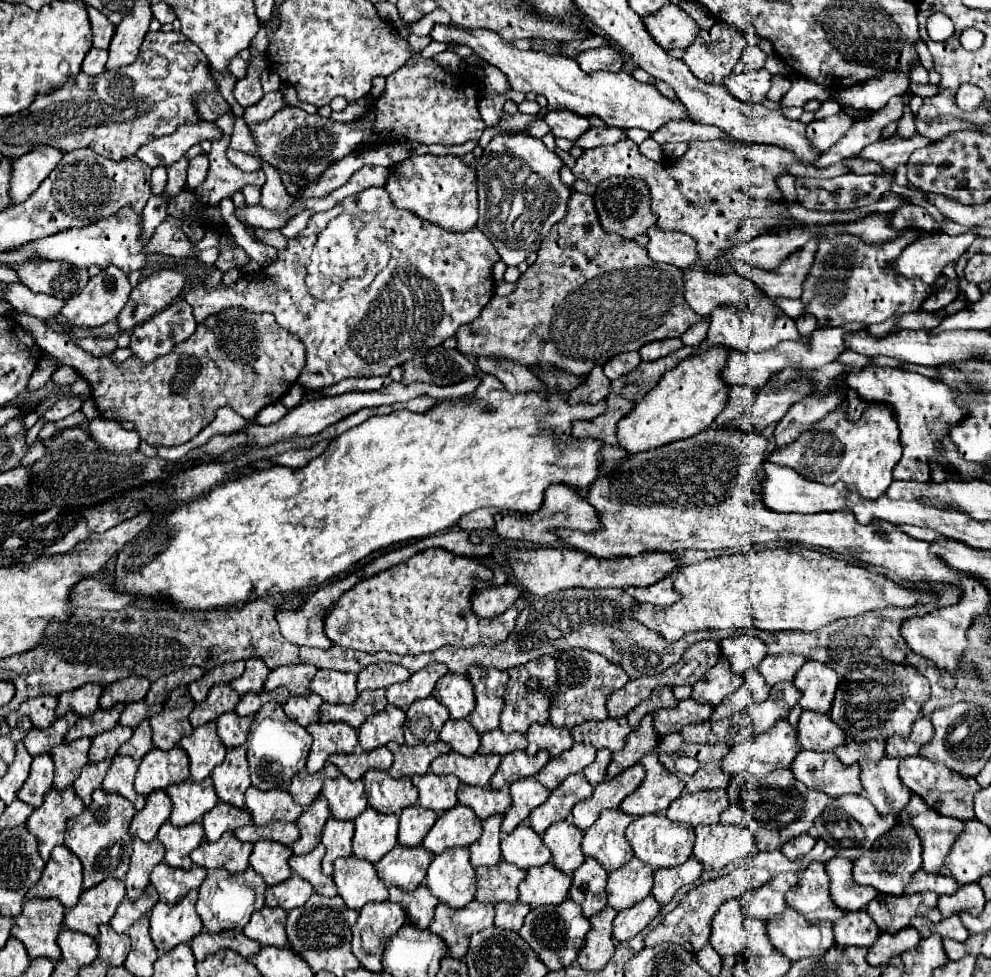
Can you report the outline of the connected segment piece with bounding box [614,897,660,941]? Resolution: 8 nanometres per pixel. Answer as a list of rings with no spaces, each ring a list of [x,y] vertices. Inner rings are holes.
[[[654,897],[642,899],[638,905],[632,905],[624,911],[620,911],[614,919],[614,937],[618,941],[628,941],[634,935],[638,935],[656,915],[660,913],[660,905],[654,901]]]

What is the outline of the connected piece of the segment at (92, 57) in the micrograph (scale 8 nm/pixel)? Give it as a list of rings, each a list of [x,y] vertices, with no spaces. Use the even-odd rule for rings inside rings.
[[[92,47],[82,63],[82,71],[88,75],[100,75],[104,71],[104,63],[108,59],[108,51],[106,49],[96,49]]]

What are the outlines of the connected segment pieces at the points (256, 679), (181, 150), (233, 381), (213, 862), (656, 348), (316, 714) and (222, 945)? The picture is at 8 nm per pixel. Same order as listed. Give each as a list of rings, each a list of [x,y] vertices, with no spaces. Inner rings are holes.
[[[248,659],[246,661],[246,671],[242,673],[242,677],[234,679],[230,683],[230,687],[236,689],[240,695],[244,695],[248,691],[260,693],[266,675],[268,675],[268,667],[266,667],[266,663],[262,659]]]
[[[202,121],[196,125],[180,125],[172,135],[166,137],[158,137],[146,145],[142,145],[142,149],[138,149],[136,157],[146,163],[148,167],[170,167],[172,163],[176,163],[180,157],[184,157],[184,153],[196,145],[202,143],[206,139],[216,141],[220,139],[220,129],[214,123]]]
[[[228,309],[208,317],[192,337],[150,365],[130,357],[120,367],[110,357],[92,357],[82,351],[64,335],[48,329],[42,319],[20,313],[18,323],[32,333],[40,349],[74,367],[92,385],[100,415],[132,421],[140,439],[152,447],[190,441],[214,421],[220,407],[232,407],[248,421],[256,419],[260,409],[276,403],[294,385],[306,361],[302,341],[278,327],[274,315],[242,309]]]
[[[226,831],[218,841],[210,843],[204,841],[194,853],[192,853],[192,861],[198,867],[204,869],[218,869],[224,867],[230,873],[242,873],[244,869],[248,869],[248,859],[252,853],[252,843],[244,843],[238,841],[238,837],[234,837],[234,833]]]
[[[662,339],[662,341],[652,341],[650,345],[642,345],[640,349],[640,357],[642,361],[656,361],[664,355],[670,355],[674,351],[678,351],[682,345],[680,339]]]
[[[312,693],[308,697],[290,697],[288,703],[284,705],[284,711],[298,725],[306,727],[310,723],[320,721],[320,705],[322,705],[322,697]]]
[[[200,933],[190,941],[192,953],[196,957],[196,961],[204,961],[206,955],[216,953],[218,949],[230,949],[230,941],[228,941],[228,933],[218,933],[218,935],[210,935],[210,933]]]

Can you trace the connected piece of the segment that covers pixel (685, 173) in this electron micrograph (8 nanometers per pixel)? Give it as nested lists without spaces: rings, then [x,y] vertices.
[[[622,139],[610,147],[596,147],[584,151],[576,165],[572,167],[572,173],[580,181],[588,181],[592,185],[602,183],[608,177],[634,177],[646,183],[650,191],[650,209],[658,217],[656,225],[662,231],[682,231],[696,239],[698,255],[704,263],[710,263],[718,253],[728,249],[730,245],[736,245],[738,241],[746,241],[750,237],[756,237],[764,231],[764,227],[776,225],[782,217],[786,219],[788,209],[786,201],[776,197],[780,195],[778,177],[788,173],[788,167],[796,163],[798,157],[790,153],[788,149],[782,149],[778,145],[764,145],[764,143],[740,143],[740,141],[726,141],[726,139],[714,139],[714,141],[694,141],[690,143],[690,149],[674,159],[662,161],[650,161],[644,157],[638,149],[638,145],[632,139]]]

